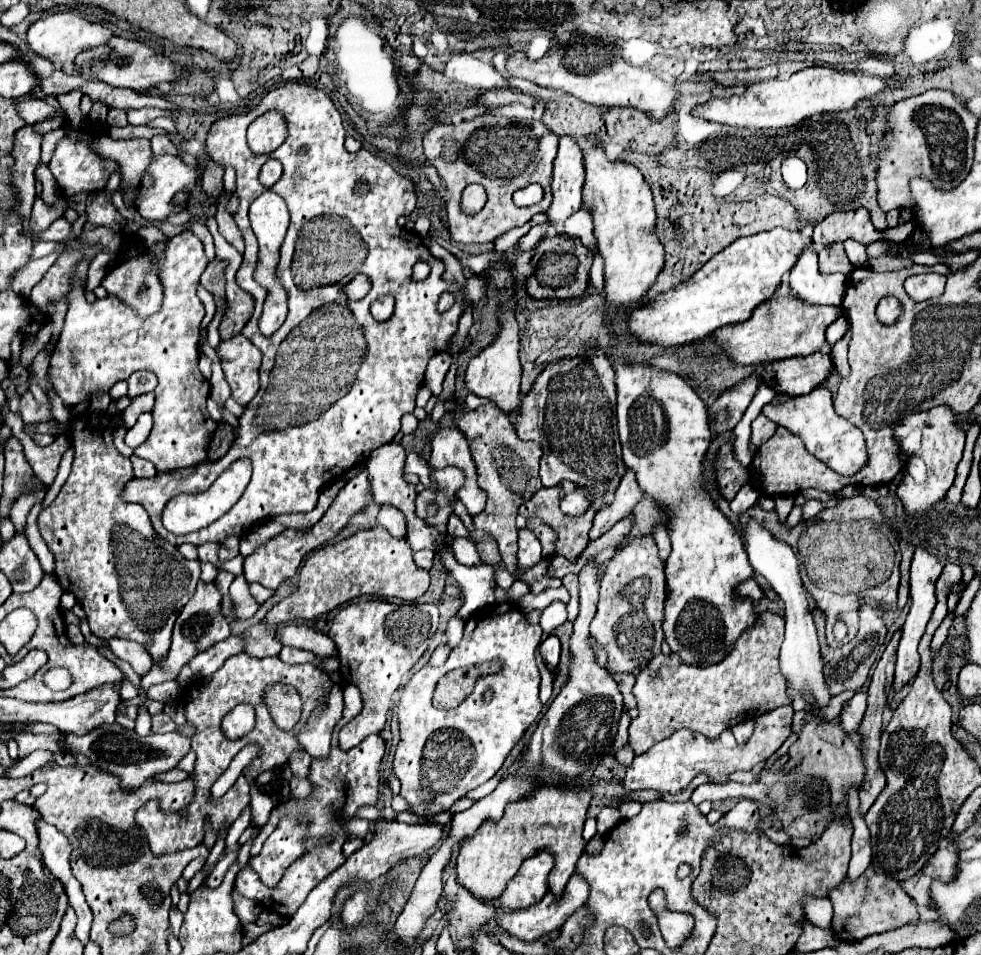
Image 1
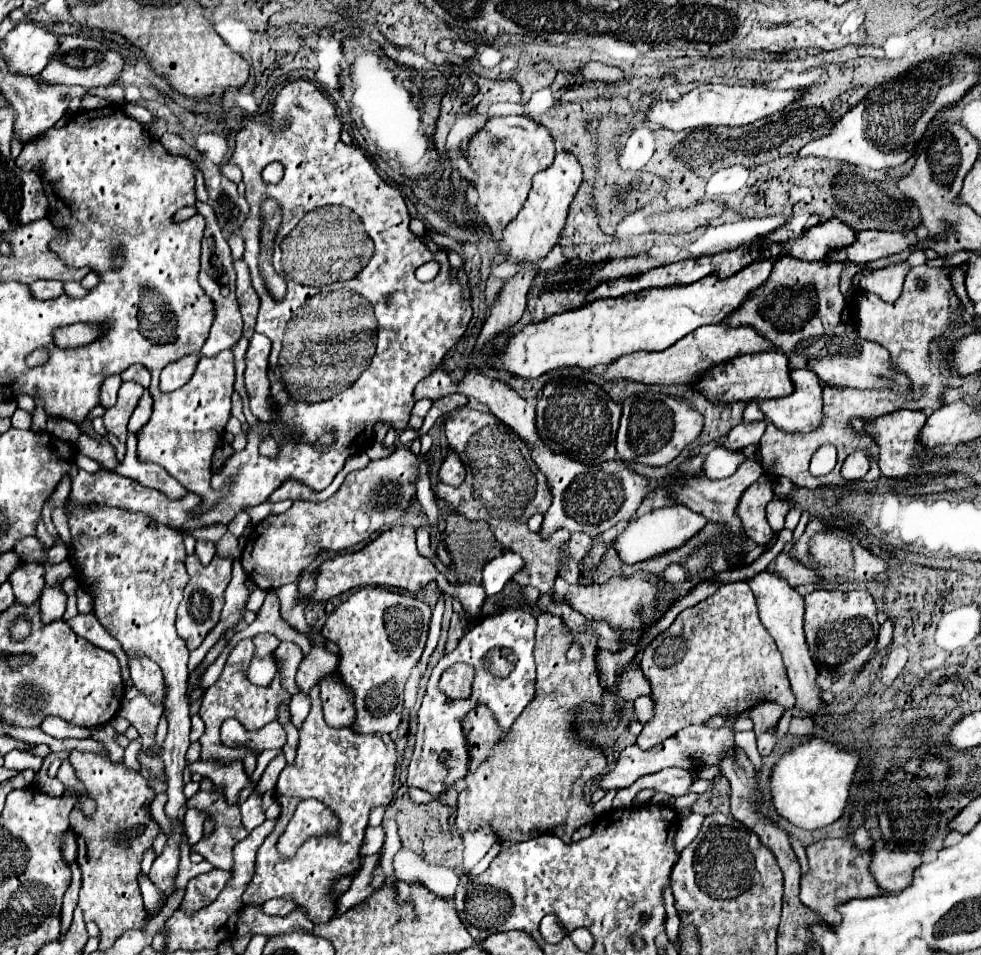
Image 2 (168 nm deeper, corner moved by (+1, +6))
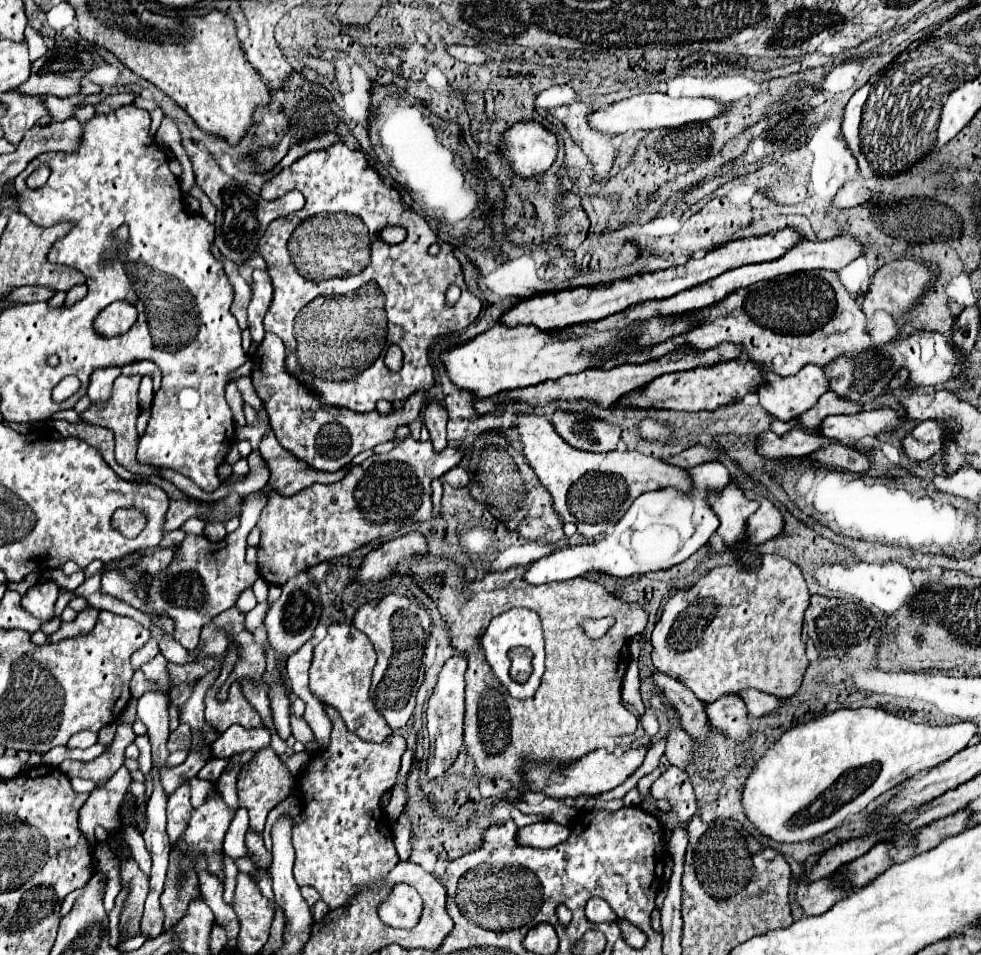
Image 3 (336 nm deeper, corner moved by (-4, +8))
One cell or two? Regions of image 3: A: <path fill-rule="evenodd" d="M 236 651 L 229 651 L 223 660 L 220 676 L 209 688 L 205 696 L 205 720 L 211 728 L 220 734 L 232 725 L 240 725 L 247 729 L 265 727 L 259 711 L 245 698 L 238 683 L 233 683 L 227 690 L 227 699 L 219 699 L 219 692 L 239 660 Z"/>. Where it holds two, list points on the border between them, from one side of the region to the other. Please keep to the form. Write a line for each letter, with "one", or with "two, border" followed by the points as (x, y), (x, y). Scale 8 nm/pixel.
A: one

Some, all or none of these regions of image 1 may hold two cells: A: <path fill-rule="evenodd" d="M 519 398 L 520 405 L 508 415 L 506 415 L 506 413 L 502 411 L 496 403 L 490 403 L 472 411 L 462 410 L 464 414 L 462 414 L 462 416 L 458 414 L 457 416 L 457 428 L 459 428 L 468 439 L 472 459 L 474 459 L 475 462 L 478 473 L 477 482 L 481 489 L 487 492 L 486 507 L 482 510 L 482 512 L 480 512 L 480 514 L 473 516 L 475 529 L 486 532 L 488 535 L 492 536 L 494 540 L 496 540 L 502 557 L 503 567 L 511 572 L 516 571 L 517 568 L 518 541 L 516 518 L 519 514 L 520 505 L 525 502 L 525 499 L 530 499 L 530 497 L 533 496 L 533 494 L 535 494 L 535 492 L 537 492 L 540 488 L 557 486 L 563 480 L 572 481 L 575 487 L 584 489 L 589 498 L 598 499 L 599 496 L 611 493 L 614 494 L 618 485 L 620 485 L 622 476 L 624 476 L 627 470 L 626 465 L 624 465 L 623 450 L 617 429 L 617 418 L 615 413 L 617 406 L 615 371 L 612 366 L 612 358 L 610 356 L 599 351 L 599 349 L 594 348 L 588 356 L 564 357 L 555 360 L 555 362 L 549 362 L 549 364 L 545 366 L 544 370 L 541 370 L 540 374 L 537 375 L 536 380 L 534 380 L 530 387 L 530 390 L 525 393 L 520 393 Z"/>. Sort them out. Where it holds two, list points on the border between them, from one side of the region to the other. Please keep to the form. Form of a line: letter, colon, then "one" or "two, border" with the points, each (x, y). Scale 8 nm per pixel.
A: two, border (507, 415), (521, 439), (535, 441), (539, 445), (542, 453), (538, 475), (543, 486)

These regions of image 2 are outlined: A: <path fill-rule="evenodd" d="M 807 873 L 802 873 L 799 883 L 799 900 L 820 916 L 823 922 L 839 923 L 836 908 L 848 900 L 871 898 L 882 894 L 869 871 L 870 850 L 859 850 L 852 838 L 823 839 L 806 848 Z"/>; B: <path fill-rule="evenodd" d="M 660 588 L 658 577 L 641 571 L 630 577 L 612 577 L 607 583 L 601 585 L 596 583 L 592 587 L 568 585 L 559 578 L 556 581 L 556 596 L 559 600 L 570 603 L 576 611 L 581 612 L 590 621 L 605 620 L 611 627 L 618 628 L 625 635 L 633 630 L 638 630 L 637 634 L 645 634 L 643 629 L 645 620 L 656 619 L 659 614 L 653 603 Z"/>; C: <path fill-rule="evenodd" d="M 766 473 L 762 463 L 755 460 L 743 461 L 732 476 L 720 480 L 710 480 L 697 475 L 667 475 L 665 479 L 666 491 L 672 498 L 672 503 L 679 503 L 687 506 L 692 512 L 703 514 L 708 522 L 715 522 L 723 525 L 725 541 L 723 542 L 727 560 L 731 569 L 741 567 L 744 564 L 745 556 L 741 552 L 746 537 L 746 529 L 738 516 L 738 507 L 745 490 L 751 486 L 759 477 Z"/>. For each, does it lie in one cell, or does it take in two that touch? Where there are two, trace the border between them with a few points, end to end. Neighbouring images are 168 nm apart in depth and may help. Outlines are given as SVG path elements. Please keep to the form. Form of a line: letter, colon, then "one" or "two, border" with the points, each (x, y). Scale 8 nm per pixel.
A: one
B: one
C: one

